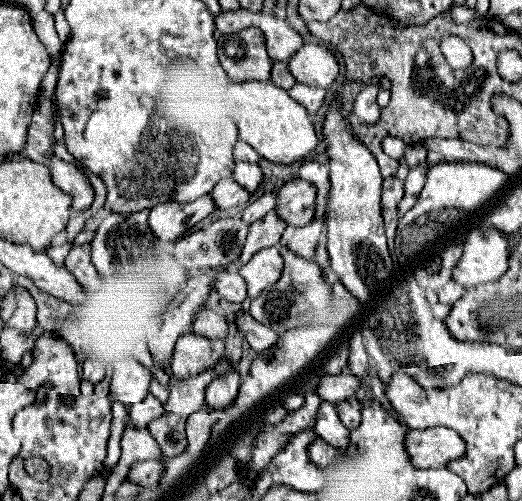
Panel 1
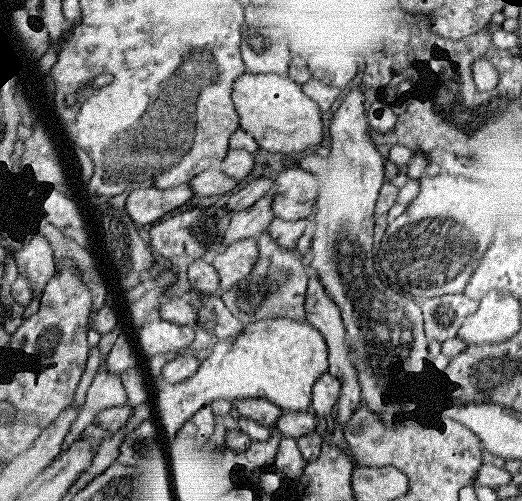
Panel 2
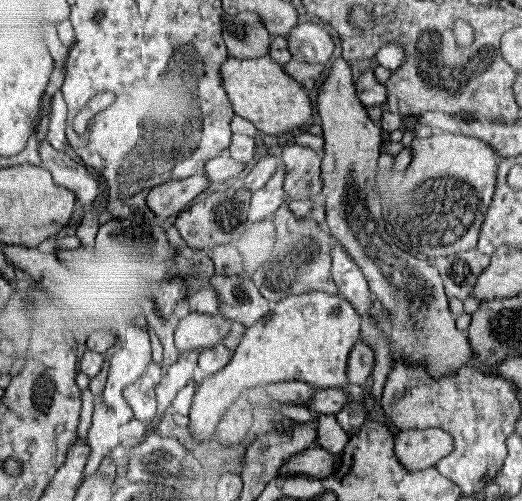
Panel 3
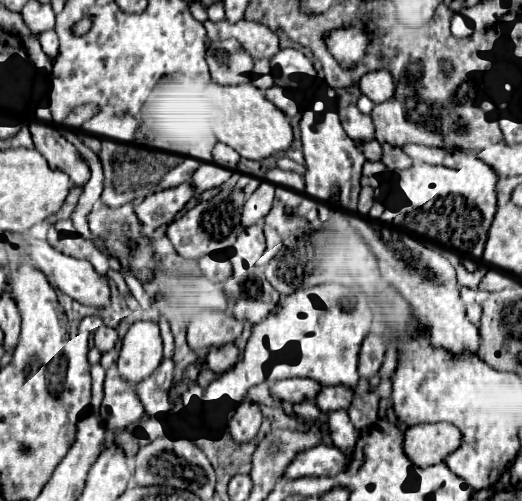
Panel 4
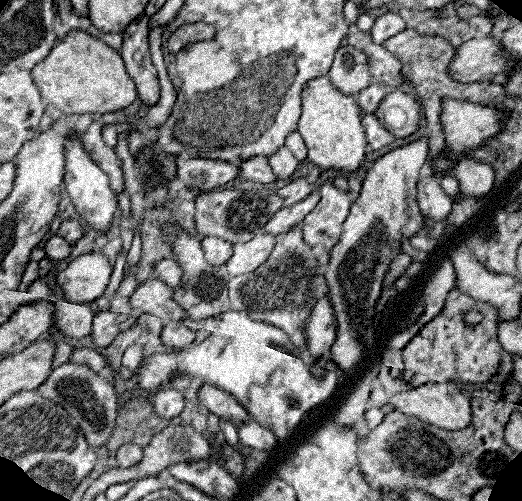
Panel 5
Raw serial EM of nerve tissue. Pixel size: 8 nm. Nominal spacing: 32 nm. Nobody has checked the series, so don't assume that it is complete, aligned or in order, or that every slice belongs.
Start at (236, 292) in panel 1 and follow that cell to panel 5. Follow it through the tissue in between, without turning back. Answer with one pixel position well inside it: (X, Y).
(218, 253)

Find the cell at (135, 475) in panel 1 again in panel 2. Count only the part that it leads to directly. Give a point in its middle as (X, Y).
(113, 419)

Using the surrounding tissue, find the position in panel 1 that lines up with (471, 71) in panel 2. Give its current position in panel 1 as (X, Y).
(442, 50)

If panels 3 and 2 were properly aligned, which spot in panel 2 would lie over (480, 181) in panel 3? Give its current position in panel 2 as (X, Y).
(476, 226)

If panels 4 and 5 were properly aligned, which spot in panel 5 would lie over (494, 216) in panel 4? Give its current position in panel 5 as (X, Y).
(436, 319)

